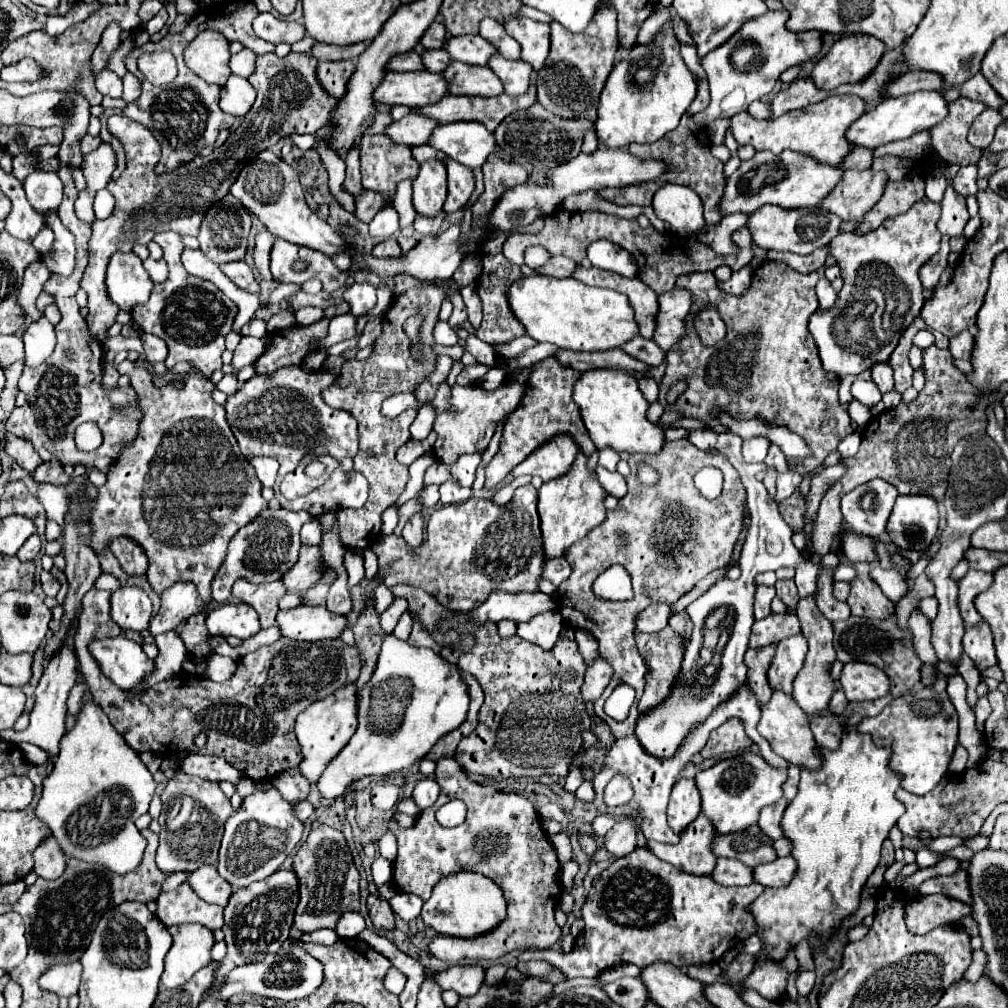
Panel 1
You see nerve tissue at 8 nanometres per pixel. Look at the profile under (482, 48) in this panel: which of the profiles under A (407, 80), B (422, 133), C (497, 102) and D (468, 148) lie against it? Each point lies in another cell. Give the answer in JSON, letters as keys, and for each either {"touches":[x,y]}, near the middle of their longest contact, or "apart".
{"A":"apart","B":"apart","C":"apart","D":"apart"}

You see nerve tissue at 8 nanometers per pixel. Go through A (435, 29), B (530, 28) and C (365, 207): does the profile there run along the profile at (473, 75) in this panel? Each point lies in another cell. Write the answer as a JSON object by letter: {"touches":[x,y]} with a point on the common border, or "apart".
{"A":"apart","B":"apart","C":"apart"}

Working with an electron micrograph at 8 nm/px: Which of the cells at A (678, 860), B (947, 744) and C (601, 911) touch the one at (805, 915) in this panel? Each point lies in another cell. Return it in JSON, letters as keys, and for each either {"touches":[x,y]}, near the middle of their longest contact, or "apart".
{"A":"apart","B":{"touches":[882,746]},"C":{"touches":[751,914]}}

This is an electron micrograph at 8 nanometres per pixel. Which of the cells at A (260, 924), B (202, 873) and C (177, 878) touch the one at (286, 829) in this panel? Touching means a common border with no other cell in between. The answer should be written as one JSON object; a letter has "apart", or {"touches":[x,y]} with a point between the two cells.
{"A":{"touches":[257,880]},"B":{"touches":[223,877]},"C":"apart"}

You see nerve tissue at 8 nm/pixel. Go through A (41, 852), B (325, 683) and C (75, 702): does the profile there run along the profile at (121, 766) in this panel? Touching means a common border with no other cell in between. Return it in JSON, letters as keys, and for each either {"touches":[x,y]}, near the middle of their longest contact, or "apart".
{"A":{"touches":[59,845]},"B":{"touches":[113,725]},"C":{"touches":[81,706]}}

